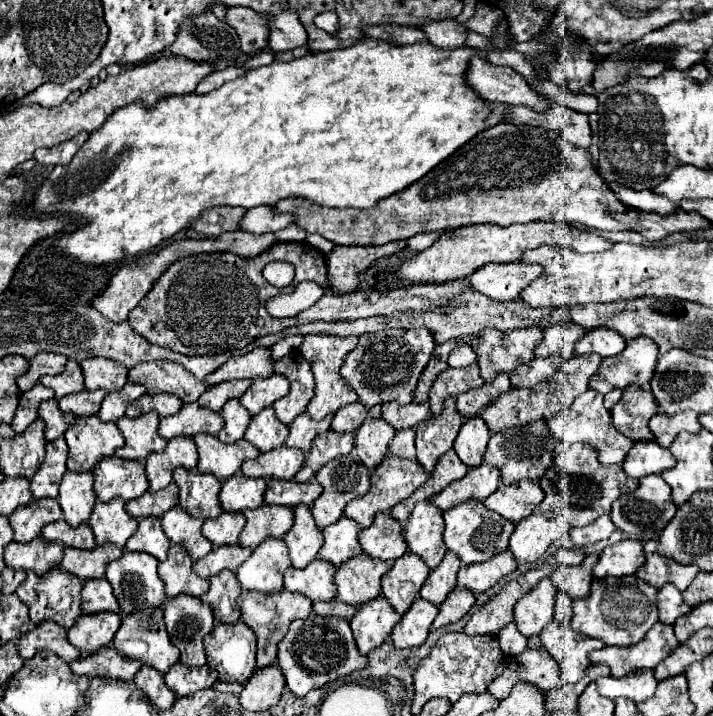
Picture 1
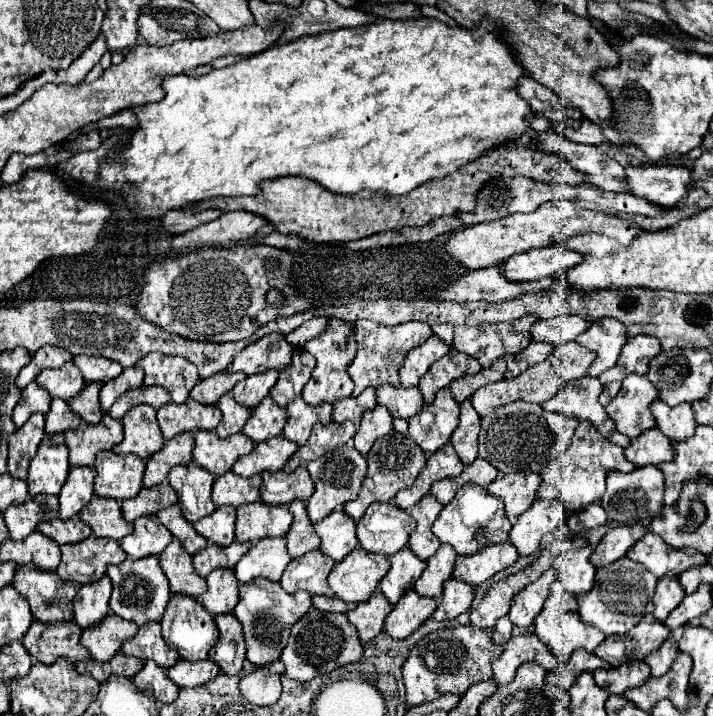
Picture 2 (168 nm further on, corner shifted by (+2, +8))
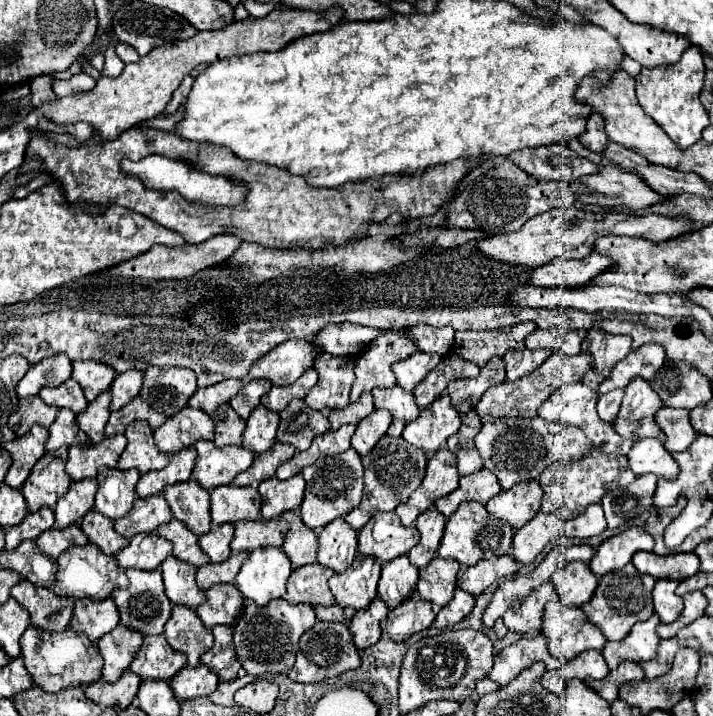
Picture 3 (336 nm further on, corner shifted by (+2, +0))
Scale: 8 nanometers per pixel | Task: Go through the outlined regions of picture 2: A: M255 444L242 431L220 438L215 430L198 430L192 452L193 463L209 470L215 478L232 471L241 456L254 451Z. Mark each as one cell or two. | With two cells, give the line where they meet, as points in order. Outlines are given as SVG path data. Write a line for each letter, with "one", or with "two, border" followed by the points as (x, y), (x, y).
A: one

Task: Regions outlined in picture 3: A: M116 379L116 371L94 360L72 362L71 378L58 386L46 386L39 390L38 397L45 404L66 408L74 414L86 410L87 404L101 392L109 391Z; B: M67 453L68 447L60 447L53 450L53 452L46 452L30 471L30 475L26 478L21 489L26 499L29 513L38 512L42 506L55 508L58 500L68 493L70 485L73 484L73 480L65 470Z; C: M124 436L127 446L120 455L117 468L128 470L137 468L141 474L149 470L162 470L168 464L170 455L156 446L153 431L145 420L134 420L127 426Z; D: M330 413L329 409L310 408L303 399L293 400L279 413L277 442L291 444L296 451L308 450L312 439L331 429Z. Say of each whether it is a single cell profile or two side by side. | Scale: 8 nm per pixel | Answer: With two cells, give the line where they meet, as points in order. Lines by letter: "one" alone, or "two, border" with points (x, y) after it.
A: two, border (71, 376), (81, 388), (83, 396), (88, 403)
B: one
C: one
D: one

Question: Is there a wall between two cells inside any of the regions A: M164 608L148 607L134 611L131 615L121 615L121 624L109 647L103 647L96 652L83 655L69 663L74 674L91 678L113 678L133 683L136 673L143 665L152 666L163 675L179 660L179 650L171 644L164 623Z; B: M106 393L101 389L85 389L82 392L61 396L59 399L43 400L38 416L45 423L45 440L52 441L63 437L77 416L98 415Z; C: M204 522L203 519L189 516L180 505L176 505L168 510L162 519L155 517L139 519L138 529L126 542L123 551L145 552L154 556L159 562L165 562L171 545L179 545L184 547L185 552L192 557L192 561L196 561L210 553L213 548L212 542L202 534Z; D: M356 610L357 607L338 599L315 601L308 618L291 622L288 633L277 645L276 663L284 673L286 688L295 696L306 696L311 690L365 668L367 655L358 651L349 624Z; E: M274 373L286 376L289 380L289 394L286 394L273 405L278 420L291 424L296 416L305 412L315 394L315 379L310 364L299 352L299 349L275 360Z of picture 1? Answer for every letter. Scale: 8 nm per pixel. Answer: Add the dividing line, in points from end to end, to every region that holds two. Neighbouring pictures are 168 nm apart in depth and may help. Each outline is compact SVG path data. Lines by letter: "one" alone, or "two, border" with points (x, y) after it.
A: two, border (111, 644), (123, 657), (136, 659), (142, 665)
B: two, border (56, 399), (55, 401), (61, 409), (75, 416)
C: two, border (161, 519), (161, 530), (171, 544)
D: two, border (311, 613), (324, 616), (339, 616), (348, 621)
E: one

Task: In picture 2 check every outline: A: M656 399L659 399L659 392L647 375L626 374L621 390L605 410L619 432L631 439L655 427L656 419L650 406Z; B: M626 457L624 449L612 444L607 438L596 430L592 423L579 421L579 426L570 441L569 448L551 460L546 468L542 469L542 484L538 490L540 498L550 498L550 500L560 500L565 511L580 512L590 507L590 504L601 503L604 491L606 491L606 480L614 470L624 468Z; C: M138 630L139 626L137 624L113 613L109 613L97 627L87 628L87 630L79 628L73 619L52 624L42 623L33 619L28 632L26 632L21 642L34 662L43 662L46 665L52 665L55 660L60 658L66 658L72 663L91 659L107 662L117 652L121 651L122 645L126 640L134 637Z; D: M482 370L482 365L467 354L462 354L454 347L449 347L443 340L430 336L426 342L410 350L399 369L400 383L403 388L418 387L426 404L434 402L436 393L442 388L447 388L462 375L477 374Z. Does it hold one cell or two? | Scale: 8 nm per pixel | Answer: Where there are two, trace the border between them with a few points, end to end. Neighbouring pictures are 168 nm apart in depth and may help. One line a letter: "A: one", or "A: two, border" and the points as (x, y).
A: one
B: one
C: two, border (83, 630), (80, 642), (89, 652), (91, 658)
D: two, border (449, 347), (446, 353), (421, 376), (417, 386)

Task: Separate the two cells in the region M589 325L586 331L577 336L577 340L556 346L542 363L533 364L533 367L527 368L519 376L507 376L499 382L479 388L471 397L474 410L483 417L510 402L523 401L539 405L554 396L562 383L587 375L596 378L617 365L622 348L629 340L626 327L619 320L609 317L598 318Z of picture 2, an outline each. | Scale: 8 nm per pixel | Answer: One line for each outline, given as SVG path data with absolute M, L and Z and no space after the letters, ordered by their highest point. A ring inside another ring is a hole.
M598 318L589 325L586 331L577 336L575 342L594 351L595 359L587 375L596 378L617 365L618 357L629 336L626 327L614 318Z
M575 341L556 346L546 360L542 360L542 363L533 364L533 367L527 368L519 376L507 376L499 382L486 384L486 386L479 388L471 397L473 408L480 417L483 417L510 402L523 401L542 404L560 390L562 383L587 376L588 369L594 359L594 351L577 344Z

